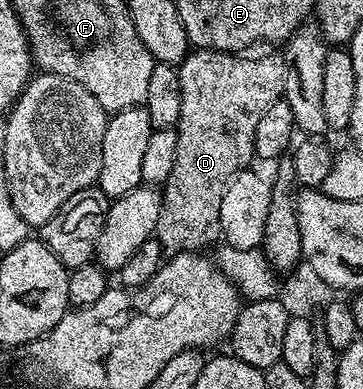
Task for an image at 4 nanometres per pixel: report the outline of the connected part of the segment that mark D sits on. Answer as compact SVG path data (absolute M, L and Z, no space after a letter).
M193 48L178 68L182 83L182 115L175 127L178 155L174 155L174 171L170 171L168 180L162 186L158 227L154 234L161 250L168 255L198 253L207 250L207 245L215 246L221 240L220 216L224 193L232 178L247 170L248 160L253 160L256 151L254 131L258 131L258 119L262 119L268 108L284 96L281 77L272 69L235 61L218 49Z

